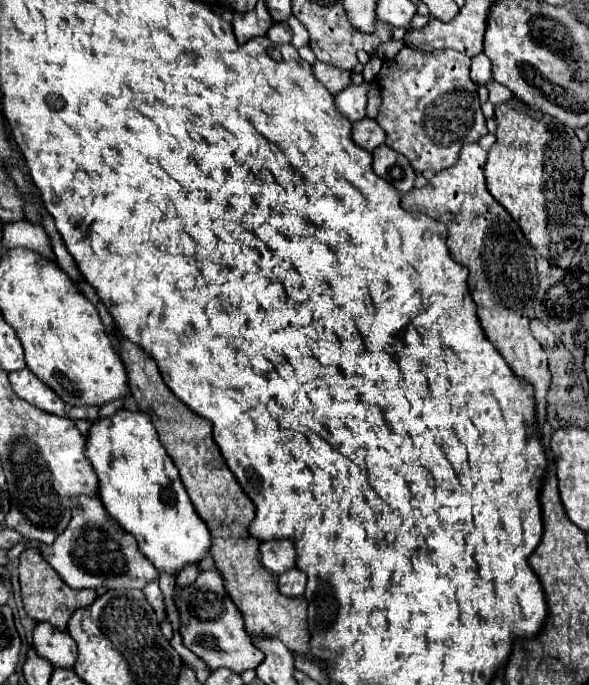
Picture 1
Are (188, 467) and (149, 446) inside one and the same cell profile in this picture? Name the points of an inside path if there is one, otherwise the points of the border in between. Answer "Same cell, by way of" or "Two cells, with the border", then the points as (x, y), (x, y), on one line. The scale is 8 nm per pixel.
Two cells, with the border (150, 419), (159, 435), (161, 444), (163, 444), (173, 464), (177, 467), (179, 476), (183, 481), (183, 486), (185, 486), (189, 495)

